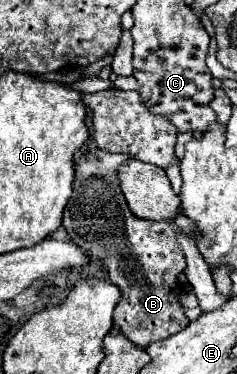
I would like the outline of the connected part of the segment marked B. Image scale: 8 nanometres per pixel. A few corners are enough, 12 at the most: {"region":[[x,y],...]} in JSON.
{"region":[[76,160],[72,242],[122,292],[114,326],[136,346],[190,320],[174,222],[136,218],[118,166]]}

